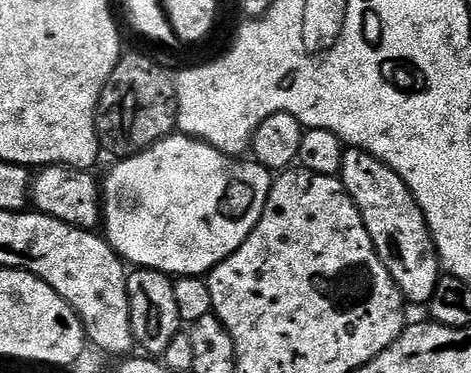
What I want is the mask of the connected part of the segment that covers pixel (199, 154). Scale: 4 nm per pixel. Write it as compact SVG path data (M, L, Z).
M184 134L164 136L147 150L116 163L105 180L103 176L103 235L126 265L164 272L170 278L208 277L219 262L235 254L247 242L247 225L259 222L274 181L269 169L256 160L228 156Z

